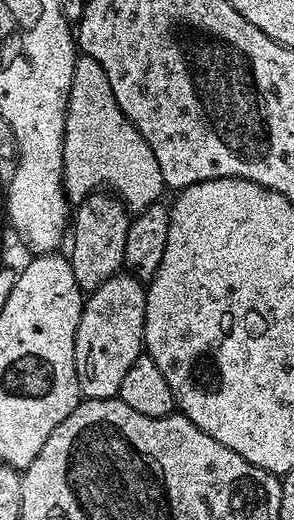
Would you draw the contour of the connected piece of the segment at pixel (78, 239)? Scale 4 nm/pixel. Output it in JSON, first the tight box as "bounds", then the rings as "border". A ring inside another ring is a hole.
{"bounds":[70,191,130,291],"border":[[[97,191],[75,206],[74,216],[70,221],[70,245],[72,241],[72,253],[70,260],[74,279],[78,279],[78,287],[81,291],[96,289],[106,279],[113,277],[115,273],[121,272],[124,263],[124,252],[126,251],[126,231],[130,220],[129,210],[119,197],[108,191]]]}

